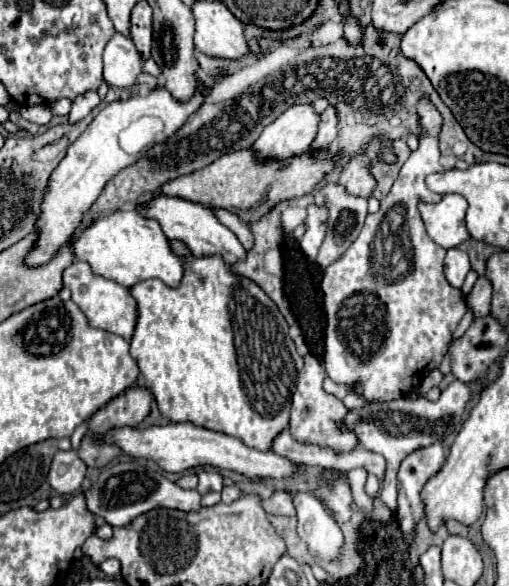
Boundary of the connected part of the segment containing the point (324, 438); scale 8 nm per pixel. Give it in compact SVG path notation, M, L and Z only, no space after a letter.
M306 355L304 357L304 369L300 373L300 381L296 385L296 393L292 397L290 431L300 441L326 445L326 447L332 447L336 451L350 451L352 447L358 445L356 443L356 435L352 435L350 431L338 433L338 429L336 429L336 421L340 421L346 415L346 407L334 395L324 393L322 381L324 381L324 367L322 367L322 363L314 355Z

